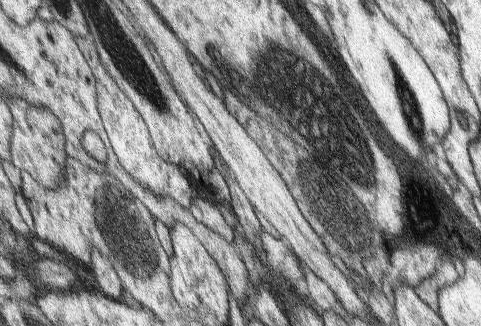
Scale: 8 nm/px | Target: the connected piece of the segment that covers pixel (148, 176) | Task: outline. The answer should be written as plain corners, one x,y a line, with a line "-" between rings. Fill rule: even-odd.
75,36
74,39
95,77
98,113
108,136
109,144
112,146
113,152
121,166
138,183
141,183
153,194
171,197
182,207
189,208
193,197
195,197
195,192
191,189
191,183
189,183
187,175
178,166
164,161
159,156
152,143
145,121
137,112
134,104
117,86
114,78
105,70
93,39
91,37
83,38
82,36

